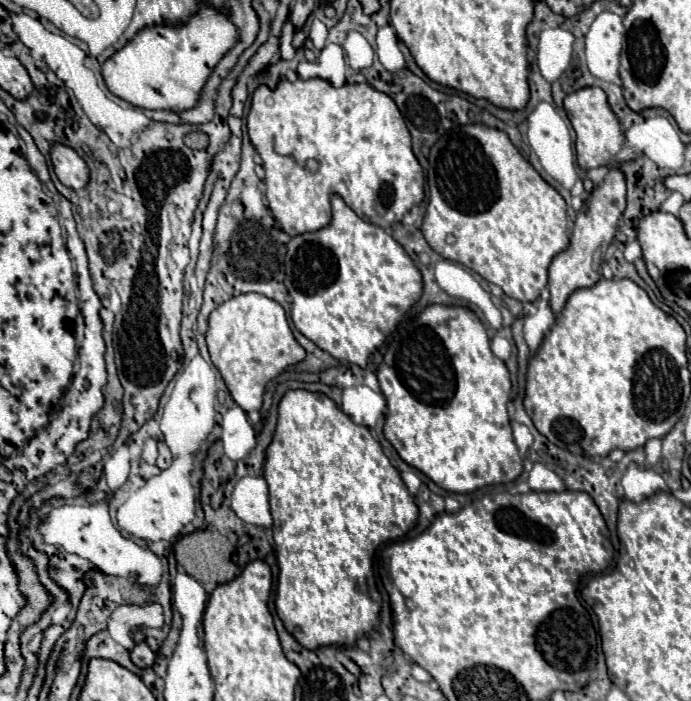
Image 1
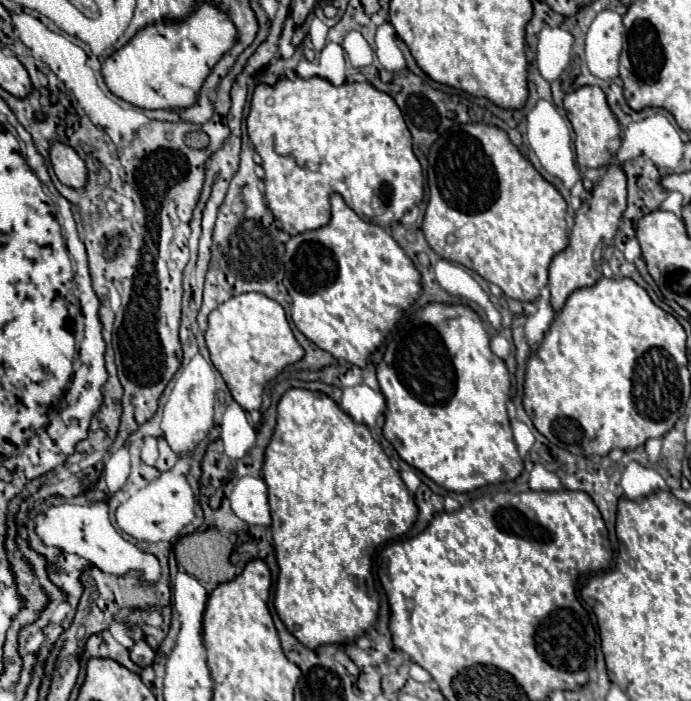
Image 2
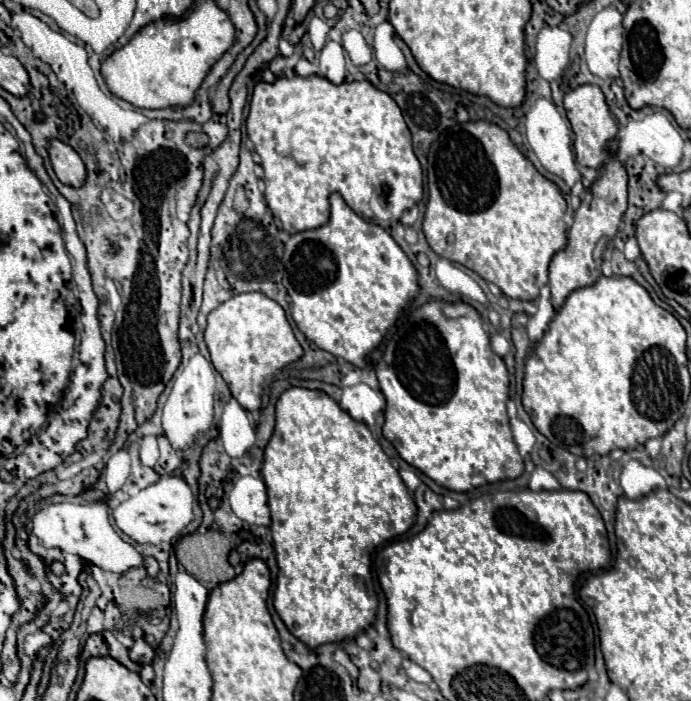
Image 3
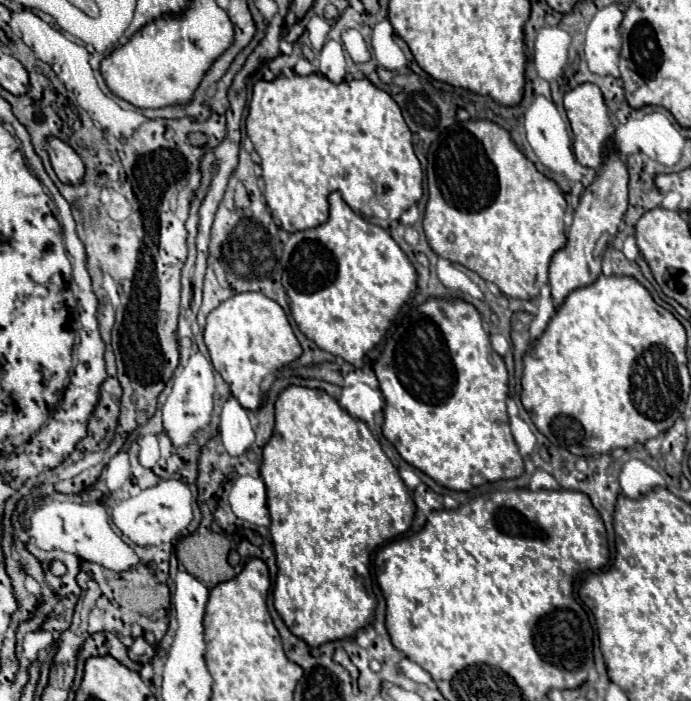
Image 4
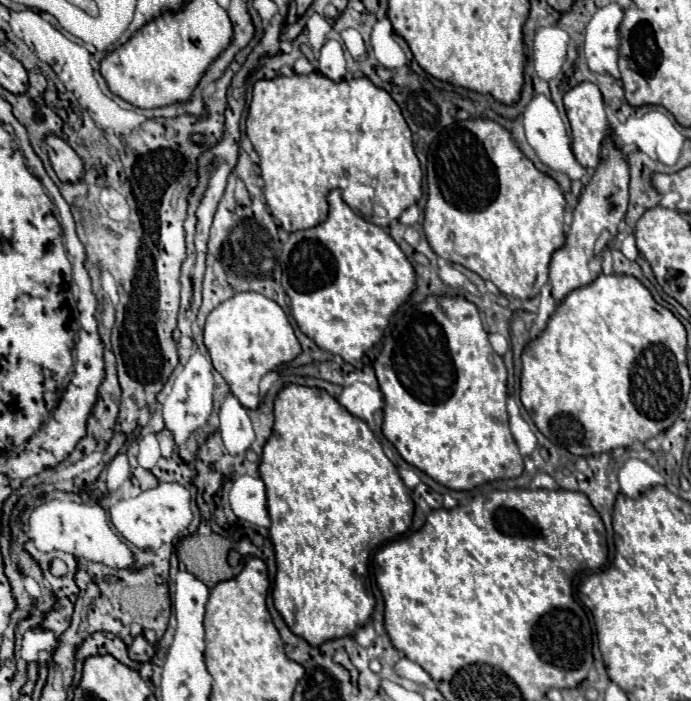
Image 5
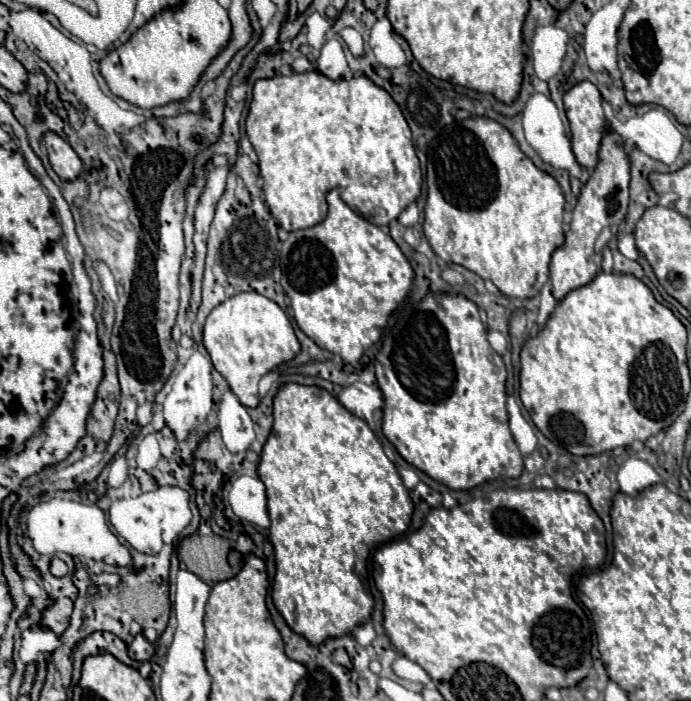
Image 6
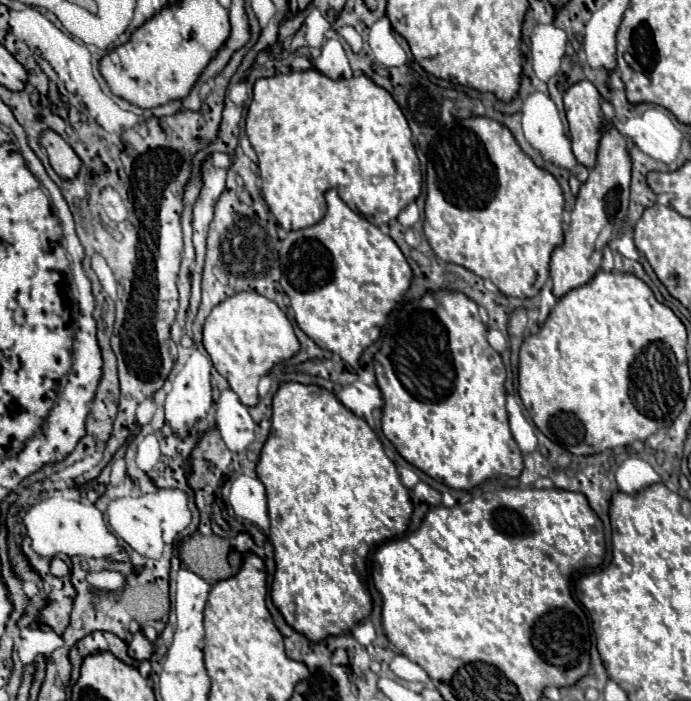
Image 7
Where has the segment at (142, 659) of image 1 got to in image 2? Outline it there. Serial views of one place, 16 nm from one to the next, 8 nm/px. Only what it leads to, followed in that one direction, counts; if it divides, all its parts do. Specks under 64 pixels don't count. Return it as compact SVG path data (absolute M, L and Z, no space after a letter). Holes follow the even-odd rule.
M140 640L140 642L136 642L134 648L130 650L130 658L132 658L132 662L138 664L140 668L152 666L152 662L154 662L154 650L152 650L144 640Z

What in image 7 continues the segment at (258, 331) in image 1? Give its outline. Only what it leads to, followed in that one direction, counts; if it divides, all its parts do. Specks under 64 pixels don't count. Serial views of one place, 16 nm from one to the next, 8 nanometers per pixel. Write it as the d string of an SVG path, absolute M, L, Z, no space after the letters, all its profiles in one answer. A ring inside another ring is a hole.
M238 292L220 302L206 318L204 348L208 350L214 368L228 380L244 406L258 404L258 380L268 374L278 362L290 360L298 350L298 338L286 314L258 292Z

